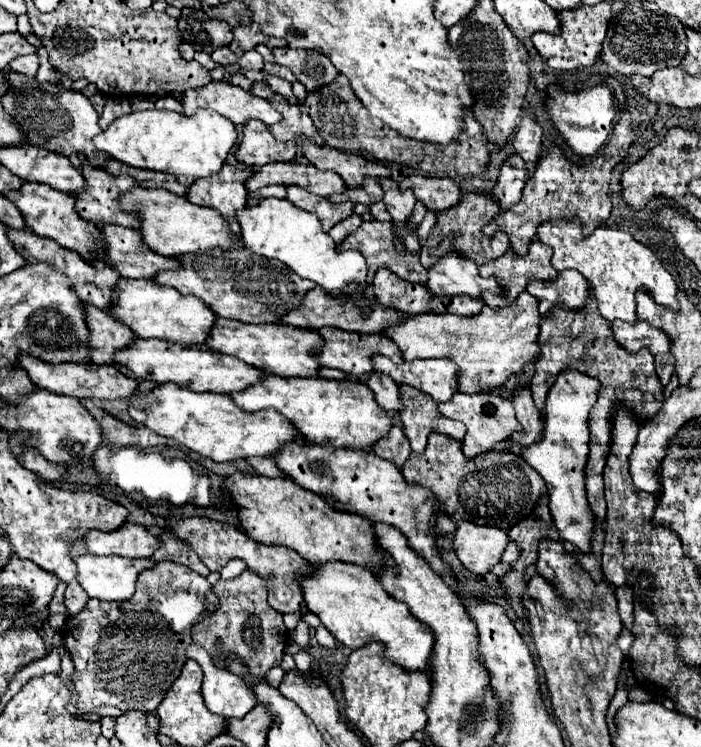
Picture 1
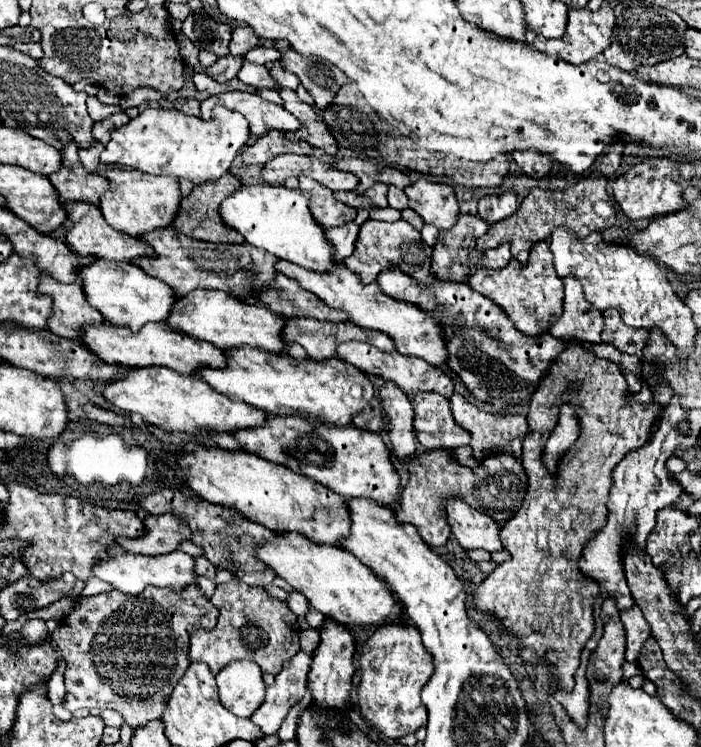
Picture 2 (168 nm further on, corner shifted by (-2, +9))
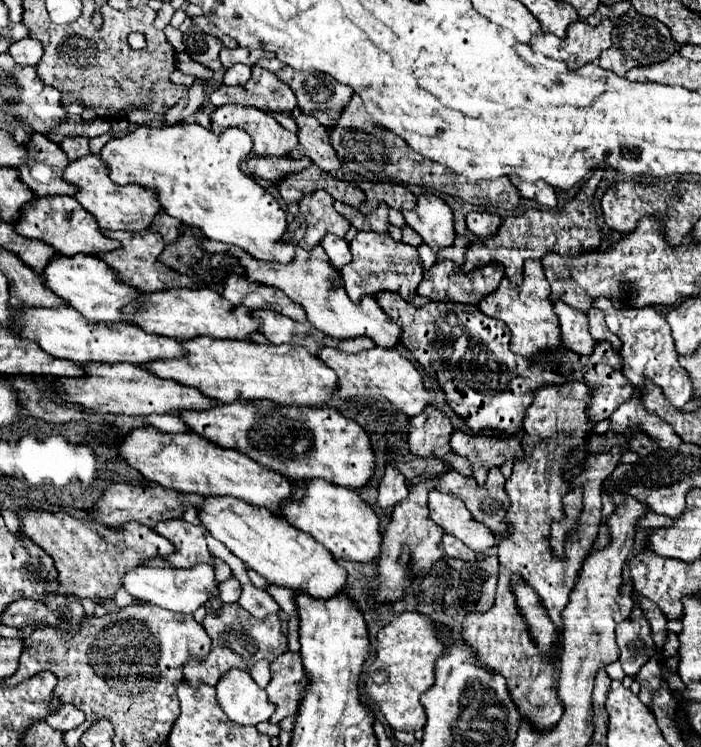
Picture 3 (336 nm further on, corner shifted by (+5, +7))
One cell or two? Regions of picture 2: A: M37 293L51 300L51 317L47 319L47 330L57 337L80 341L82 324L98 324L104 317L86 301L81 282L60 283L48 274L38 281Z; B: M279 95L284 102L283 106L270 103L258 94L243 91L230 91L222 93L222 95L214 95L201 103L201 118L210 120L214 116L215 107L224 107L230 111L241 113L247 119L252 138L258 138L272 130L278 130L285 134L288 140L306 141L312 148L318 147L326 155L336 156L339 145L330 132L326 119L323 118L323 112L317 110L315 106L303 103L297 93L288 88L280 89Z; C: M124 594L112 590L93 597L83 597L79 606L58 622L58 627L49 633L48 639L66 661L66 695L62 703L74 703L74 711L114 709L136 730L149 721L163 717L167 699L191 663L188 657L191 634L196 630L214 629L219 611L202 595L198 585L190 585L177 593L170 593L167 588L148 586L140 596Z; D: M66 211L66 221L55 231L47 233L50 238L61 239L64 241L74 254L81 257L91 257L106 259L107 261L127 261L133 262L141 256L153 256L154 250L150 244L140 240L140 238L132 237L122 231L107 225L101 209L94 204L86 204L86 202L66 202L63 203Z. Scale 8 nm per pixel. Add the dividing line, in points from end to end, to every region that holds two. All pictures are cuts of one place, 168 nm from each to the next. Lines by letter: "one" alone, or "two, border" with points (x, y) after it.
A: one
B: two, border (282, 106), (293, 114), (300, 124), (296, 130), (288, 131), (285, 134)
C: one
D: one

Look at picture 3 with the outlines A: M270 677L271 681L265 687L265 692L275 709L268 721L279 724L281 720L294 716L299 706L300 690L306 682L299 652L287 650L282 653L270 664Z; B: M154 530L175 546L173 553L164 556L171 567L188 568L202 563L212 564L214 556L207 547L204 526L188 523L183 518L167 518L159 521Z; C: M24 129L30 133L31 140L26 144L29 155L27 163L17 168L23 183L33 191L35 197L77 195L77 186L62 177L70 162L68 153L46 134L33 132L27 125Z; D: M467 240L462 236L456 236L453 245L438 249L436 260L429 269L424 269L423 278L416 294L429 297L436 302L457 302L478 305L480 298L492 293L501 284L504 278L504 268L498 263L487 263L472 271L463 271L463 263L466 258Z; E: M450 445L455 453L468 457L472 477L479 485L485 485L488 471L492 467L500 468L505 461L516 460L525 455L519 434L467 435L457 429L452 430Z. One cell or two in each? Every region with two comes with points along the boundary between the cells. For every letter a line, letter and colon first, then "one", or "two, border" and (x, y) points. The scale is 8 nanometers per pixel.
A: one
B: one
C: one
D: one
E: one

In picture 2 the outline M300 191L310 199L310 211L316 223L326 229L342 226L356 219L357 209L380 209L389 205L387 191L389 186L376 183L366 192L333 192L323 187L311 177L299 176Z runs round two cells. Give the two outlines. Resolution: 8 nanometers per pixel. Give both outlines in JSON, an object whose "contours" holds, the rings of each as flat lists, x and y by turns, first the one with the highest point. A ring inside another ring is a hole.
{"contours":[[[299,176,299,182,299,189,310,199,310,211,320,227,326,230,355,221,357,209,335,199,331,189,307,176]],[[376,183,366,192,358,194,356,191,341,191,333,192,334,198,345,205,355,207,355,209,380,209,386,208,389,205,387,199,387,191,389,186,383,183]]]}

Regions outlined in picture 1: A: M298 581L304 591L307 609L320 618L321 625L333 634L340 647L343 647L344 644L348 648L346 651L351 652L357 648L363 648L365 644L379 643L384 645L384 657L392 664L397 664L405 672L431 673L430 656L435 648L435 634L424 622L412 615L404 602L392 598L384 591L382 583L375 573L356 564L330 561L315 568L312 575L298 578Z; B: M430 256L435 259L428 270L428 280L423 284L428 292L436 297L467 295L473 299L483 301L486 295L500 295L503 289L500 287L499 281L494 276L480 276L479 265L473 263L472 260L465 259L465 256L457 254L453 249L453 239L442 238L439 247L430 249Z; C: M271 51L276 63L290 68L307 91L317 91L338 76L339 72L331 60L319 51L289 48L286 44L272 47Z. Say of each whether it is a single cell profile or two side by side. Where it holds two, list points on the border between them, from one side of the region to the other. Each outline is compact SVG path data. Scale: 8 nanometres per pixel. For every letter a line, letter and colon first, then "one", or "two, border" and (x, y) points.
A: one
B: one
C: one

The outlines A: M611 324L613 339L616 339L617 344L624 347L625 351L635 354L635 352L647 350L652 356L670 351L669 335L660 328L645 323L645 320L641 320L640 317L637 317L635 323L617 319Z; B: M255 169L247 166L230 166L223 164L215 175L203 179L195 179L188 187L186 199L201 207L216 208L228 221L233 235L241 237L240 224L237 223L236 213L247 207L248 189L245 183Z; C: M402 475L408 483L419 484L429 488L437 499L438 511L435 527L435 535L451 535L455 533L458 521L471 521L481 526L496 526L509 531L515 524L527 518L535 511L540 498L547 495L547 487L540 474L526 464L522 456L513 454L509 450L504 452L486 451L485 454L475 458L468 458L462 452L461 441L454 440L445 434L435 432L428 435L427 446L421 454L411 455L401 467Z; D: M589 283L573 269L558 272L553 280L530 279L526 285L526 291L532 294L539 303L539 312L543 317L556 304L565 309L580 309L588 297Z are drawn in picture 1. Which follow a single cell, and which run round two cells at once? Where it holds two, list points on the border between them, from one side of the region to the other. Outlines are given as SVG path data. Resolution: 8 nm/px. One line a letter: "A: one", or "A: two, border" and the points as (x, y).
A: one
B: one
C: one
D: one

